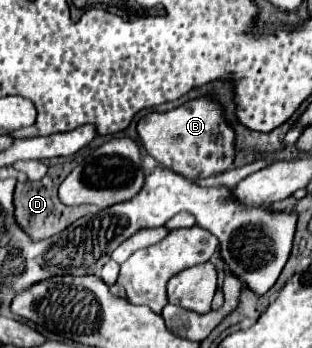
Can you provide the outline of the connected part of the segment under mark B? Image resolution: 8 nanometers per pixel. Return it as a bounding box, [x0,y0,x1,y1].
[138,98,234,180]

